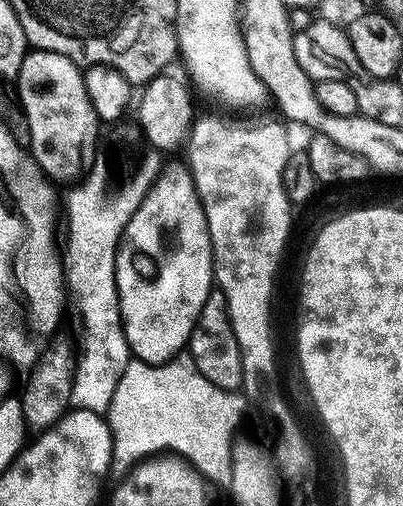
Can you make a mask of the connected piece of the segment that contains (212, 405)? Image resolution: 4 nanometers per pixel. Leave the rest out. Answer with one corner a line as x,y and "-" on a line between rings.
189,354
174,356
163,364
146,364
143,360
131,358
113,390
109,409
109,427
111,430
111,447
116,461
126,466
132,465
137,459
161,450
163,446
171,446
173,450
184,454
201,470
217,468
224,470
230,457
230,439
236,436
240,427
239,414
245,410
240,397
233,392
226,392
221,386
215,386
197,370
193,358

